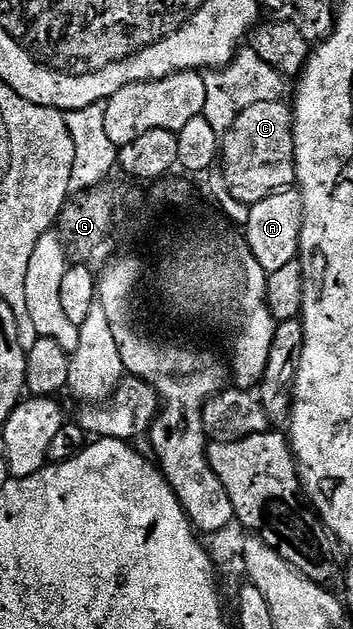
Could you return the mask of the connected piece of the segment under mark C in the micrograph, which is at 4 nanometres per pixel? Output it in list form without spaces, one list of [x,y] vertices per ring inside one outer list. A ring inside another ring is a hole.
[[[283,100],[257,102],[257,106],[241,110],[241,114],[237,114],[237,122],[233,122],[233,126],[229,126],[229,130],[222,133],[221,171],[237,202],[245,202],[250,206],[269,198],[274,192],[290,189],[295,184],[295,121],[292,109],[285,105]]]

